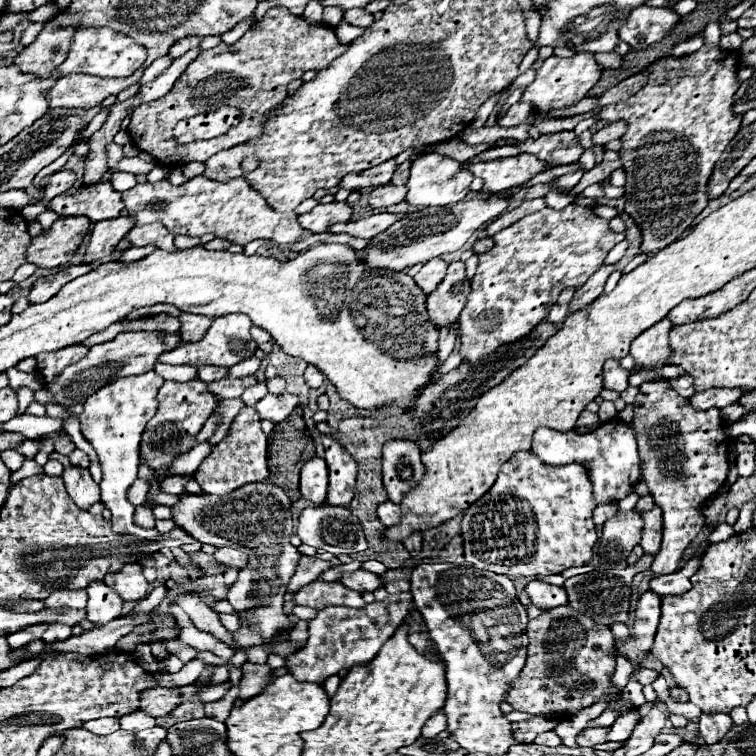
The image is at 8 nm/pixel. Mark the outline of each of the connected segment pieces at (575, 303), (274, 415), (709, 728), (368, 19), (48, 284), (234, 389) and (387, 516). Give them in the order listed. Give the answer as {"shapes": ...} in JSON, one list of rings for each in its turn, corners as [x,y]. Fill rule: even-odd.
{"shapes":[[[[603,266],[599,268],[589,280],[585,286],[577,288],[573,300],[571,300],[571,306],[569,306],[569,312],[577,312],[581,308],[585,308],[587,304],[591,304],[593,300],[597,300],[601,294],[603,294],[603,286],[609,278],[609,274],[615,270],[615,266]]],[[[283,392],[283,394],[267,394],[263,400],[257,402],[255,408],[261,418],[273,420],[277,424],[283,422],[297,406],[299,406],[299,398],[295,394]]],[[[703,714],[699,718],[699,730],[705,736],[705,742],[709,744],[717,744],[719,740],[723,740],[723,736],[731,730],[731,726],[733,720],[727,714],[713,714],[713,716]]],[[[345,10],[345,20],[349,22],[349,24],[353,24],[353,26],[361,26],[361,28],[369,28],[373,22],[375,22],[375,18],[373,18],[373,14],[369,14],[367,10]]],[[[95,264],[67,266],[65,270],[61,270],[61,272],[57,272],[57,274],[43,276],[43,278],[39,278],[39,280],[33,284],[27,300],[29,300],[29,302],[45,302],[45,300],[49,300],[49,298],[53,298],[53,296],[59,292],[59,288],[63,288],[67,282],[75,280],[77,276],[83,276],[83,274],[91,272],[91,268],[95,268]]],[[[247,376],[247,378],[225,378],[225,380],[217,380],[217,382],[211,382],[207,384],[209,390],[219,398],[219,400],[225,400],[225,398],[237,398],[243,394],[245,388],[253,386],[257,380],[255,376]]],[[[385,500],[383,504],[379,504],[377,508],[377,518],[381,520],[381,524],[389,526],[389,524],[397,524],[401,520],[401,508],[397,504],[393,504],[391,500]]]]}

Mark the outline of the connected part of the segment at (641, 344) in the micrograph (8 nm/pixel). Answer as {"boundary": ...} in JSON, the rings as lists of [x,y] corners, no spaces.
{"boundary":[[[661,320],[661,324],[653,324],[653,328],[645,330],[637,340],[631,344],[631,356],[635,358],[635,364],[643,370],[655,370],[665,366],[665,360],[669,360],[671,348],[669,348],[669,330],[671,320]]]}

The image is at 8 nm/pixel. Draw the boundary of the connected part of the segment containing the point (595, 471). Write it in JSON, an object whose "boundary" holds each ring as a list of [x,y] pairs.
{"boundary":[[[611,420],[595,428],[593,432],[587,434],[577,434],[575,430],[571,432],[557,432],[551,428],[539,428],[533,438],[533,452],[547,464],[583,464],[591,466],[589,478],[593,482],[593,494],[595,500],[601,502],[613,502],[621,500],[627,496],[627,492],[633,490],[641,476],[641,460],[637,454],[637,440],[635,432],[629,424]]]}

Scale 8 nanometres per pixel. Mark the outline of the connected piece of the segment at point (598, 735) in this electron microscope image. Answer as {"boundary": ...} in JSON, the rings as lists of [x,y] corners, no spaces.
{"boundary":[[[587,726],[577,734],[577,744],[579,746],[597,746],[601,742],[607,742],[609,726]]]}

